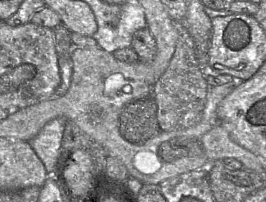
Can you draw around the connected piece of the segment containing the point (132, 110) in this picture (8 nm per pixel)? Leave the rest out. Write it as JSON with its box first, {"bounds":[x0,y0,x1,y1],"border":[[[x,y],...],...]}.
{"bounds":[119,92,162,144],"border":[[[154,92],[143,99],[128,103],[119,115],[119,131],[130,143],[143,144],[162,130],[157,120]]]}

